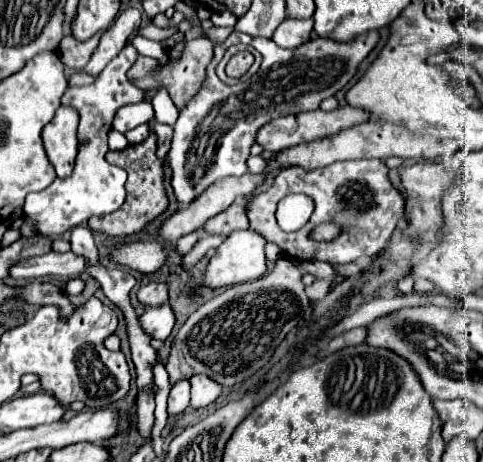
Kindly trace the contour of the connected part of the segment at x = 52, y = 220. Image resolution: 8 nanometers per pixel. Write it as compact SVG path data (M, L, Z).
M126 44L126 48L106 66L106 70L98 74L94 84L82 86L82 88L68 88L66 94L62 96L62 104L72 106L80 114L78 156L76 156L74 172L68 178L64 180L56 178L42 192L28 194L24 202L24 218L28 218L34 224L38 234L56 238L84 224L90 216L104 216L122 206L126 196L126 190L124 190L126 172L118 166L108 164L104 156L108 152L106 136L112 128L114 112L124 104L144 100L144 90L132 86L130 80L126 78L126 72L136 62L136 56L138 56L136 48L132 44Z

